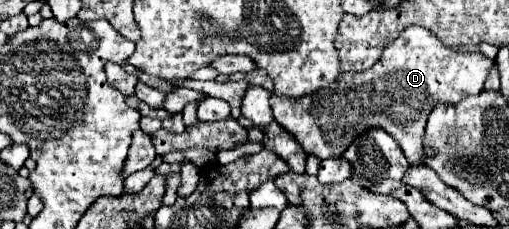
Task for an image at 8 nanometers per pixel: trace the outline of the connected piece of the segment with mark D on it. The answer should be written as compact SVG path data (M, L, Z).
M413 25L383 49L381 59L367 71L341 73L341 79L333 87L303 95L301 99L273 93L273 117L309 155L317 155L319 159L341 157L355 137L371 127L381 127L399 143L411 165L421 165L425 123L433 107L437 103L453 105L467 95L477 95L491 65L493 61L483 53L453 51L431 31Z

